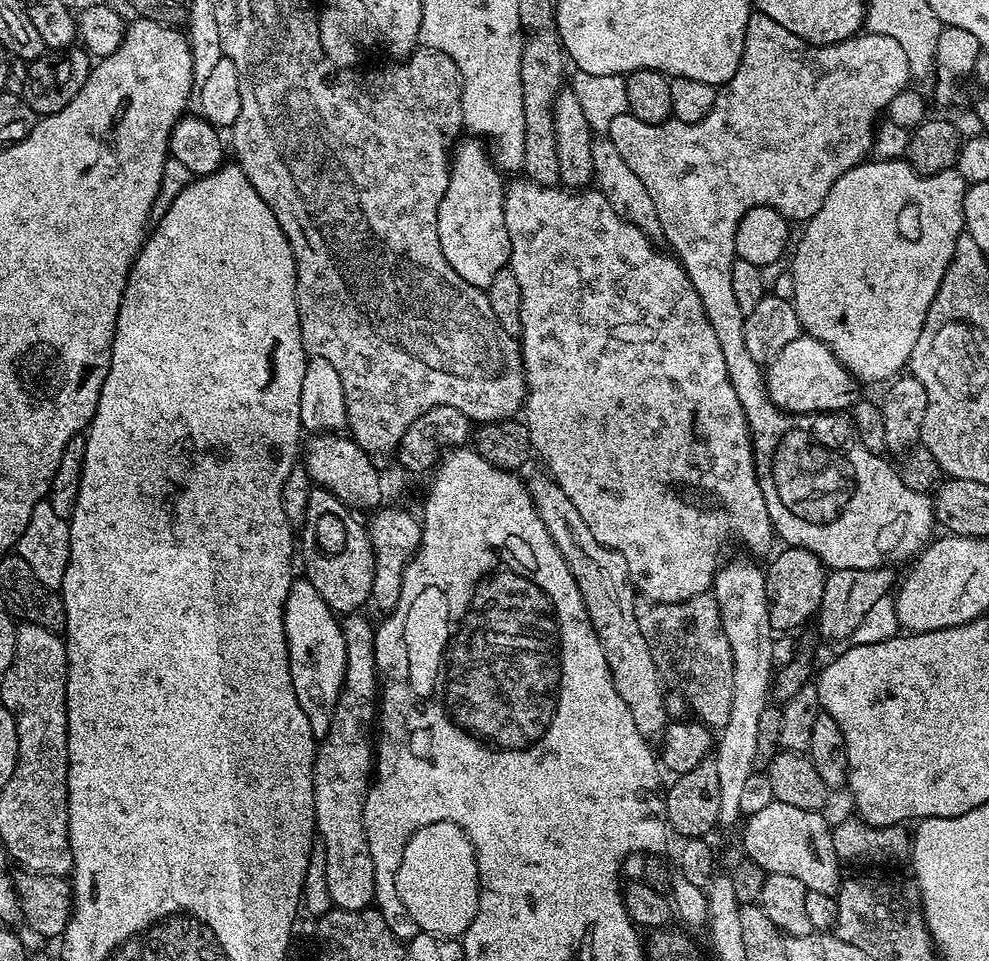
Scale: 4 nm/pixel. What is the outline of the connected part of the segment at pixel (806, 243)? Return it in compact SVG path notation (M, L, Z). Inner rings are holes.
M907 159L892 161L861 162L856 164L834 186L830 186L830 194L826 194L826 202L803 225L804 233L800 236L800 241L795 241L792 256L792 293L790 299L796 313L800 319L801 329L807 335L818 338L832 351L846 366L846 370L851 376L855 376L857 381L865 385L876 384L879 380L888 382L901 371L900 368L909 363L914 350L914 342L918 342L918 334L922 334L922 326L926 322L926 314L930 310L930 302L934 302L934 294L938 294L938 286L942 286L942 278L946 274L946 266L950 266L950 258L954 254L956 240L965 231L964 226L964 194L966 182L960 177L959 172L949 170L939 172L933 176L921 176Z

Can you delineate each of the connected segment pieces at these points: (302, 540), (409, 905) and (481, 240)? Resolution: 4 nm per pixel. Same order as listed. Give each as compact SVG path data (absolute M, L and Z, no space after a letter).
M313 487L306 505L305 522L298 536L298 556L304 559L303 575L322 594L326 606L330 606L337 614L352 614L372 599L372 583L374 582L374 550L368 537L368 529L359 524L351 516L349 505L345 504L334 493L323 487Z
M434 822L408 837L395 876L396 897L423 933L458 938L469 928L480 901L476 854L457 824Z
M476 138L470 139L472 140L461 139L452 153L450 182L446 186L442 206L438 206L438 242L442 242L442 254L446 254L446 262L454 266L459 276L466 278L466 282L470 282L474 287L487 290L496 275L509 267L508 255L512 247L504 213L506 180L500 177L501 169L494 163L493 157L484 153L484 148L480 145L483 143Z

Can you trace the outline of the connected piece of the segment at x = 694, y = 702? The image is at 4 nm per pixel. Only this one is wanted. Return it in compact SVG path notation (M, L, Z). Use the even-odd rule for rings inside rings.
M705 594L673 604L648 602L637 607L636 621L642 630L642 638L646 638L646 646L650 646L650 658L654 658L654 666L660 671L661 681L669 689L678 690L679 695L684 698L685 705L690 709L691 715L699 723L707 724L713 730L723 728L726 718L730 718L730 698L734 690L734 662L730 642L726 642L715 596Z

